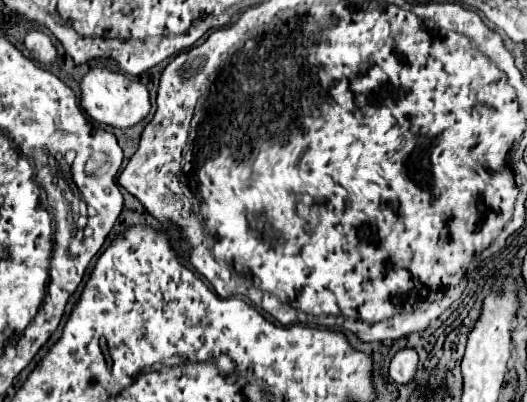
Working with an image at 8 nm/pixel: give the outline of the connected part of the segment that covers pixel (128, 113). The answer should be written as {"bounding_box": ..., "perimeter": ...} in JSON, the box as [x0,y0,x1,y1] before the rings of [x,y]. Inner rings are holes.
{"bounding_box":[80,60,150,128],"perimeter":[[[100,60],[98,66],[94,66],[80,80],[80,90],[82,90],[82,108],[98,124],[112,128],[132,128],[150,114],[150,96],[146,86],[138,80],[124,76],[122,72],[110,70],[106,60]]]}

